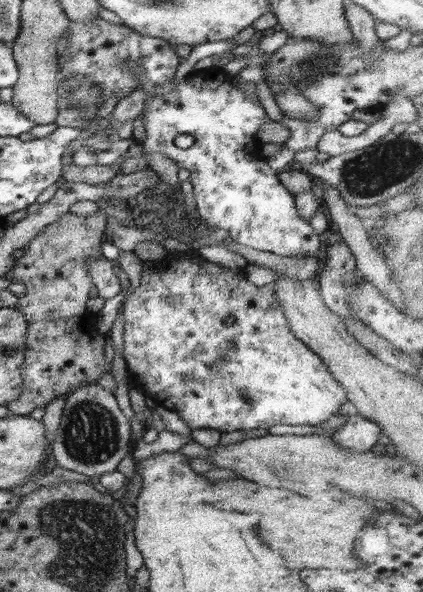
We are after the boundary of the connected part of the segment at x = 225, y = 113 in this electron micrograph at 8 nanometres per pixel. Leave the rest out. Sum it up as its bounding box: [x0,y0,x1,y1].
[55,17,323,262]

